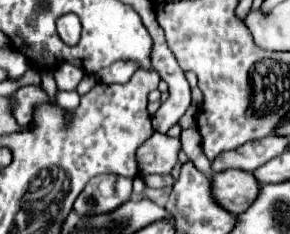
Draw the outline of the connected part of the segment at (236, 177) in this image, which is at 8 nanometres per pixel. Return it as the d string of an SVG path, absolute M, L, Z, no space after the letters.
M224 170L214 174L212 194L214 198L232 214L242 214L250 208L250 202L258 198L260 182L252 172L246 170Z

